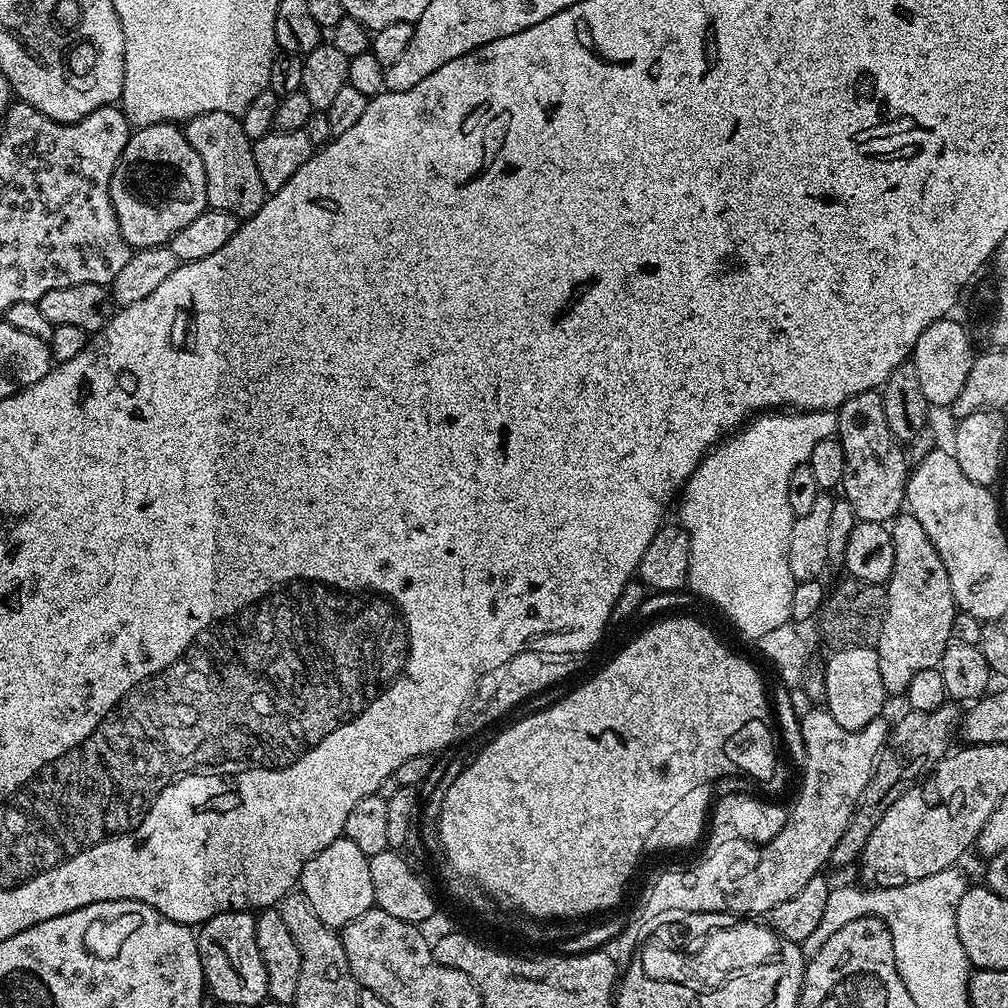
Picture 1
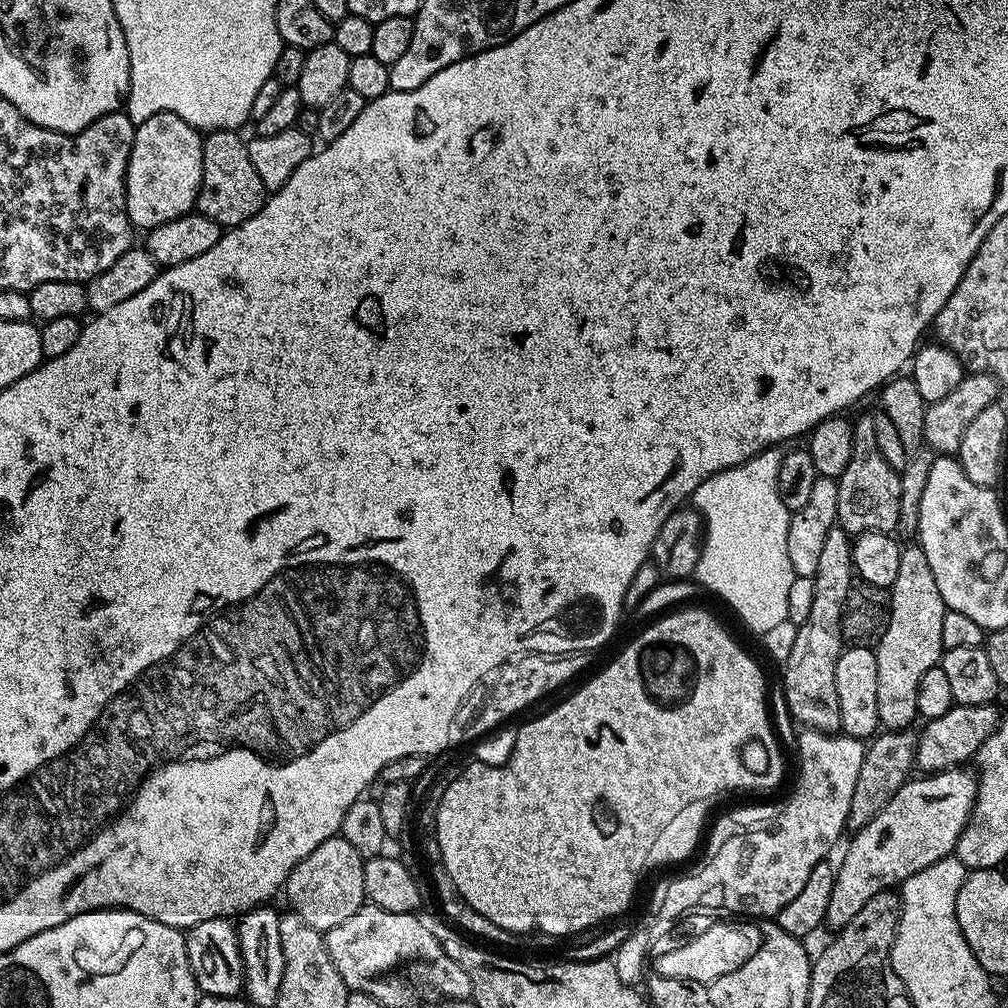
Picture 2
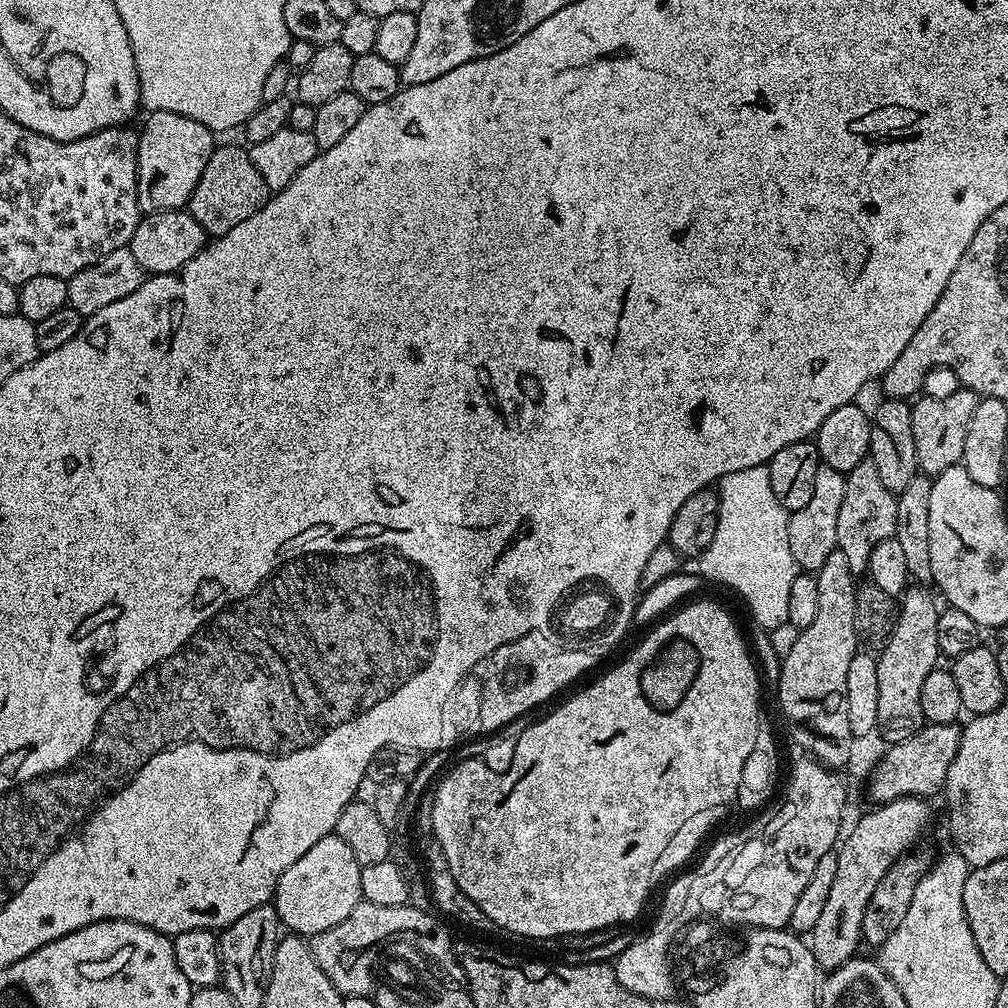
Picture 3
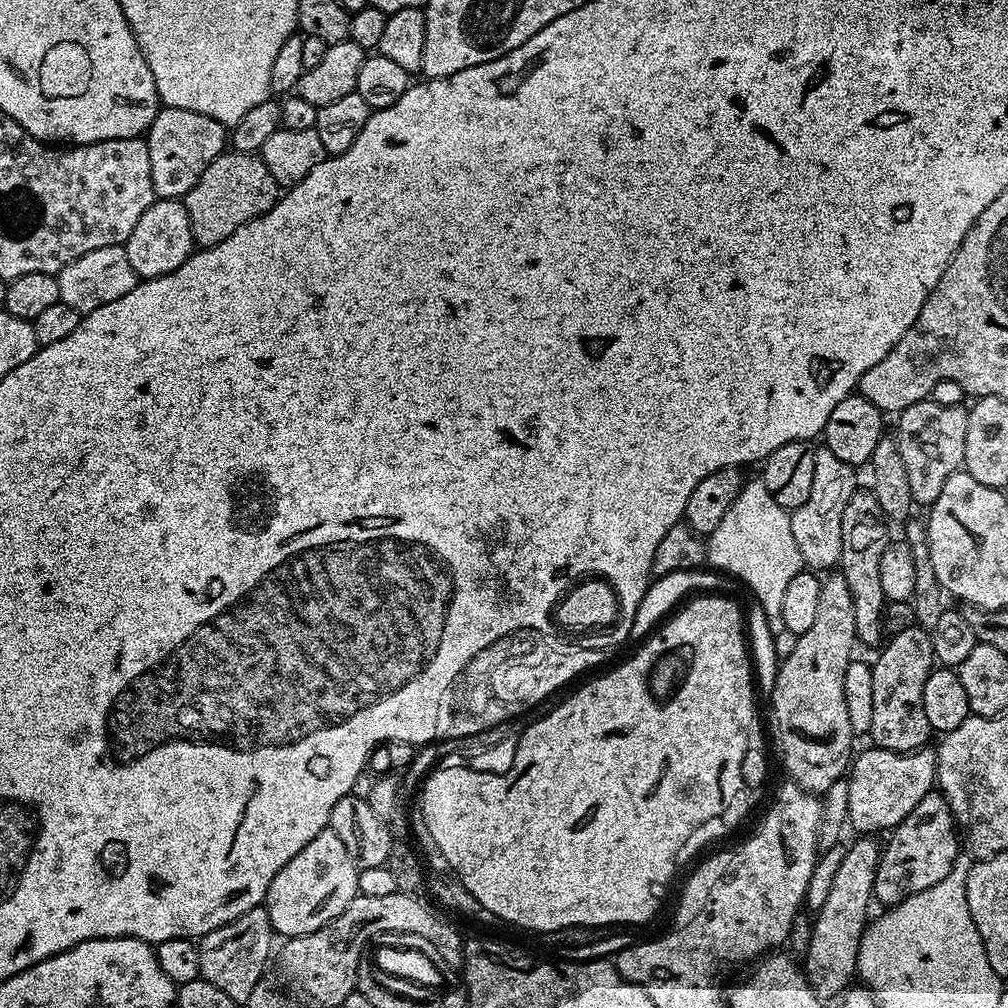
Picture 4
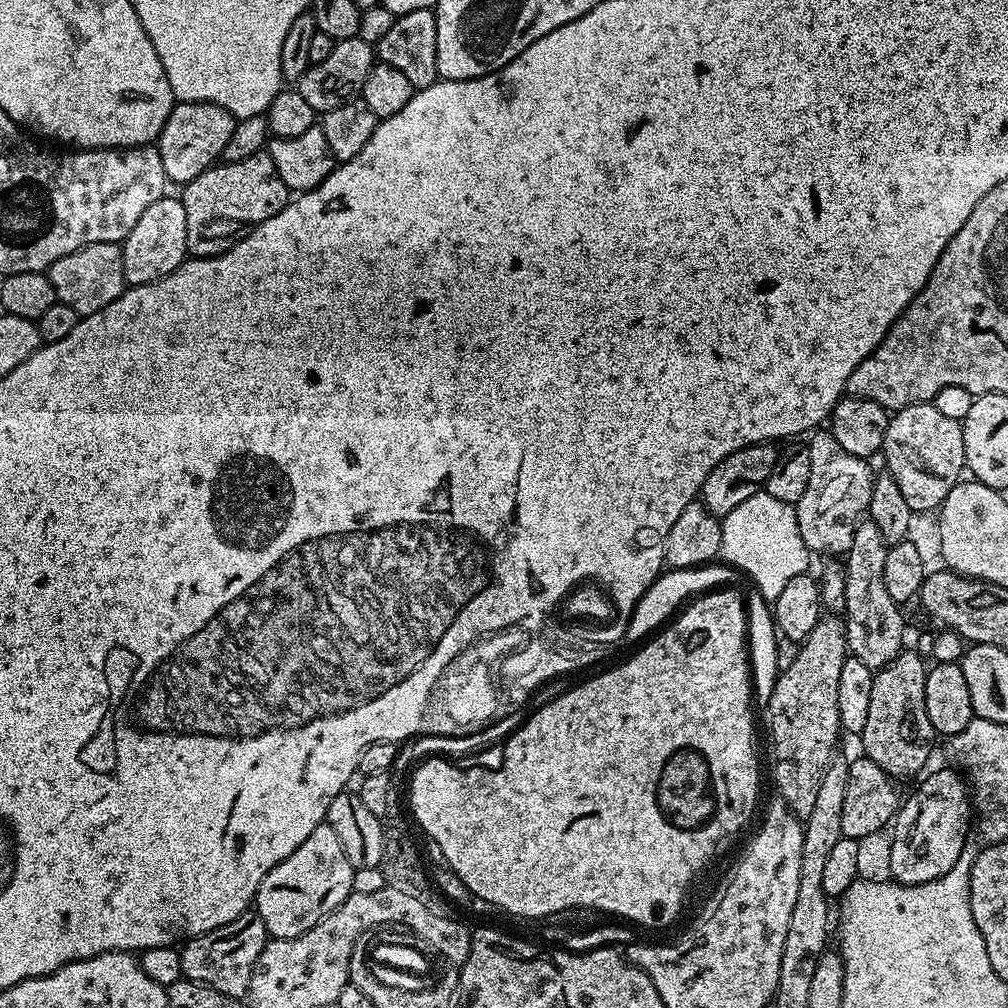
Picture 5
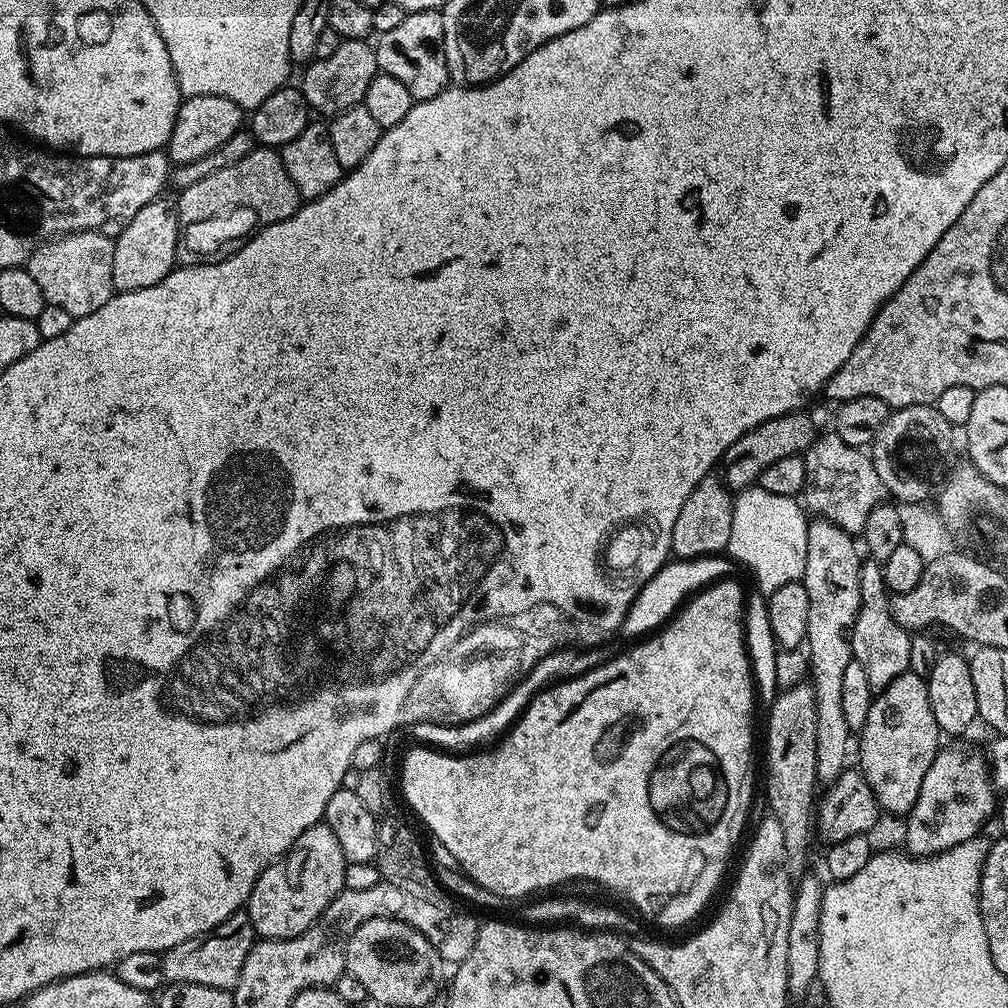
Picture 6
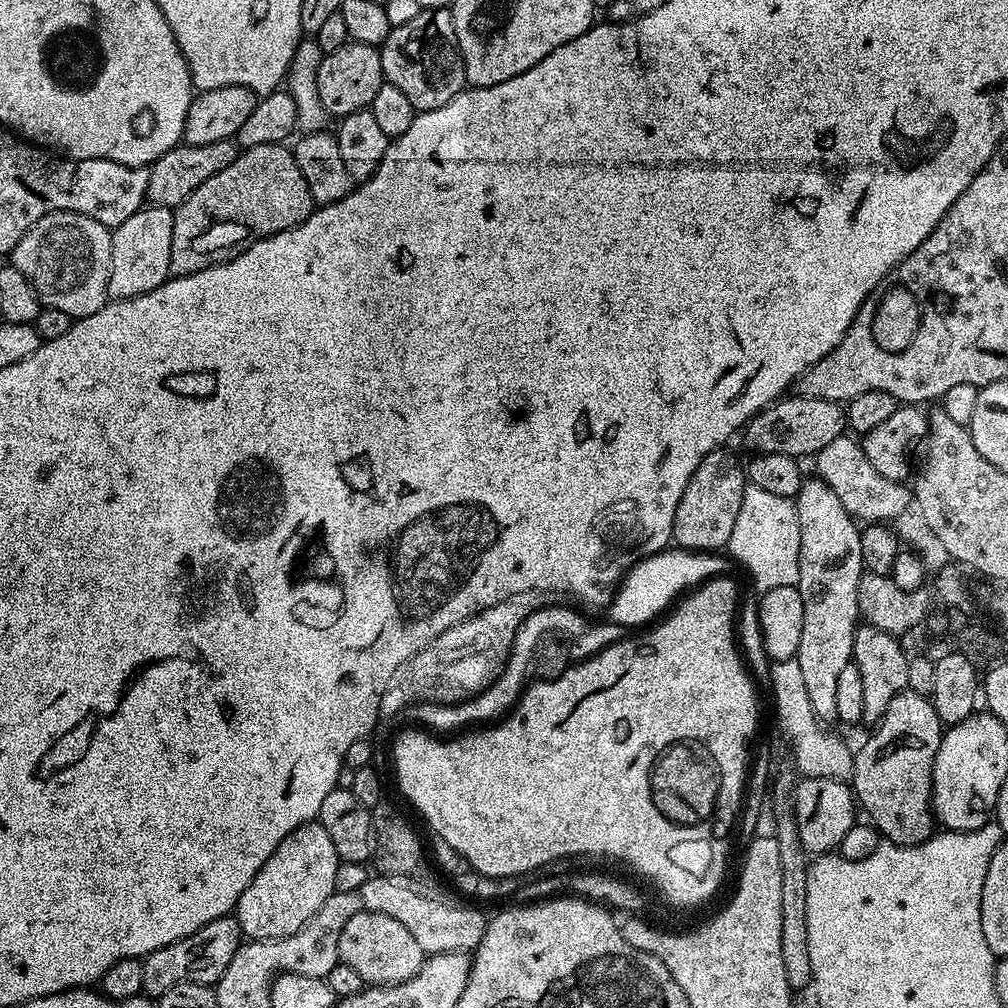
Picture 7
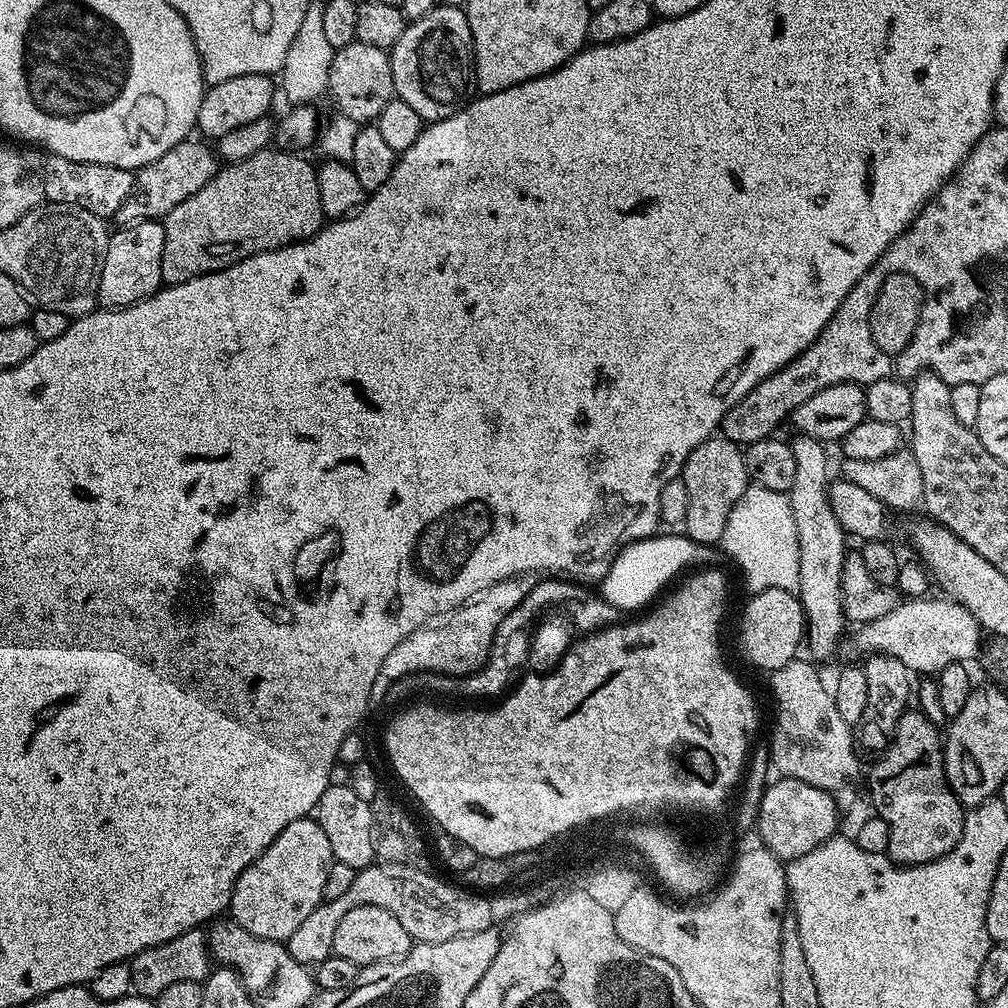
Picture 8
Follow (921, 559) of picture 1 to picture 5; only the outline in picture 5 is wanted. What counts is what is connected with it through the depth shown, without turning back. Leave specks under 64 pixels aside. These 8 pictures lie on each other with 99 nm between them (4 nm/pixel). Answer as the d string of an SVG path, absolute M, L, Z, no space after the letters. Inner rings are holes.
M905 650L897 654L893 660L884 668L879 669L873 675L872 685L870 686L870 710L866 714L866 726L860 731L858 743L861 744L863 755L870 758L870 762L874 762L878 767L893 778L901 778L900 776L912 776L915 772L923 773L929 767L928 759L932 756L932 740L937 739L936 731L930 726L930 718L926 715L926 678L928 677L928 668L926 667L925 657L922 657L915 650Z

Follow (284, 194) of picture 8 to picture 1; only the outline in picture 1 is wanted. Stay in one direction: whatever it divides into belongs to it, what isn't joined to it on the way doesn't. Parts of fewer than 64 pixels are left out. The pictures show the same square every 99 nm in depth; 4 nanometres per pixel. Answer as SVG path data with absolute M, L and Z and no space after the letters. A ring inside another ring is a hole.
M207 112L187 121L183 129L190 146L198 150L198 158L202 158L206 170L208 208L217 208L238 218L253 216L264 205L266 193L254 162L253 141L248 139L241 117Z

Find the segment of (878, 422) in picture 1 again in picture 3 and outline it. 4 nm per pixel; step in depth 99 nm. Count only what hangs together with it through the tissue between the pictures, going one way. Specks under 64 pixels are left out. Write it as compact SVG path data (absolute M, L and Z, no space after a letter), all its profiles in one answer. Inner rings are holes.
M870 462L854 466L844 477L846 494L842 498L842 507L838 510L838 542L837 549L846 558L846 566L850 566L853 574L864 574L868 571L870 550L878 542L886 542L896 535L896 496L882 486L882 478L878 478L878 470Z

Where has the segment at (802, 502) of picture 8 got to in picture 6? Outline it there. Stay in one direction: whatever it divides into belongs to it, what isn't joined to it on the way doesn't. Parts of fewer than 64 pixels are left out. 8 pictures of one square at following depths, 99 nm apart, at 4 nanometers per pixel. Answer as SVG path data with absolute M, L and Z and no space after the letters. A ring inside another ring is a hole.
M818 518L811 521L807 530L806 570L802 583L809 595L809 620L806 622L806 651L811 675L816 680L811 681L816 695L816 721L818 722L818 738L816 739L816 779L821 785L833 784L849 767L848 739L853 739L854 732L846 726L846 717L842 715L842 677L846 666L852 661L852 627L857 618L861 604L860 565L862 556L859 547L853 542L851 533L842 531L832 521Z

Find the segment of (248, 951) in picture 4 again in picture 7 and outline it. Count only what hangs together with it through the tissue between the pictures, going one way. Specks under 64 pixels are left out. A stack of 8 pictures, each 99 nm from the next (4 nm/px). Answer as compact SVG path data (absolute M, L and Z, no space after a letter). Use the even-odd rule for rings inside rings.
M229 914L214 918L214 922L206 922L202 930L194 930L194 934L178 942L170 942L170 946L162 946L143 957L144 992L149 997L158 998L166 994L170 986L178 986L182 982L215 985L222 978L226 966L230 966L230 958L234 958L241 943L240 923L236 921L235 915Z

